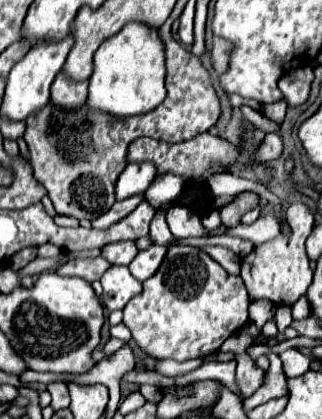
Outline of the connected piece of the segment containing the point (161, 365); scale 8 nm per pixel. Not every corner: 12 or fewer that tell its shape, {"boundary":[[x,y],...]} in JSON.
{"boundary":[[206,357],[178,363],[152,359],[154,369],[166,377],[186,375],[206,363]]}

